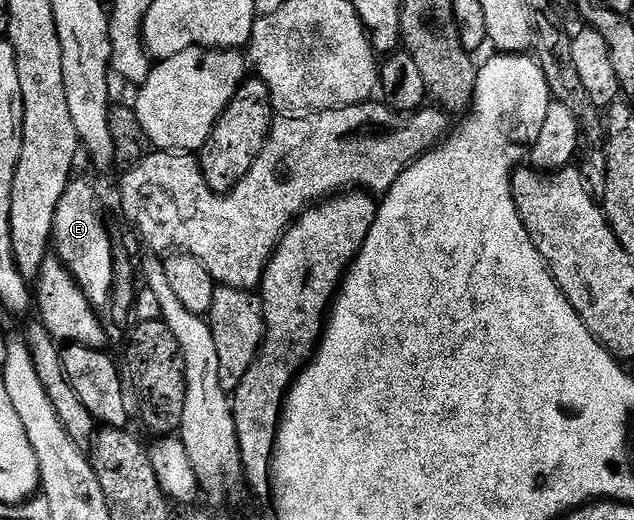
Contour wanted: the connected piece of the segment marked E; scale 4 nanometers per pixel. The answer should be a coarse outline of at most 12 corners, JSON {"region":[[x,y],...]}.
{"region":[[86,180],[58,201],[50,247],[88,302],[114,295],[118,256]]}

